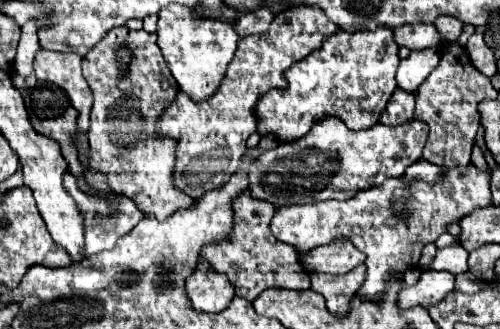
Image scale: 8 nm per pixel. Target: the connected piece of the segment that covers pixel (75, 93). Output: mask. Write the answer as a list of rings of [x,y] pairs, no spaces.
[[[40,49],[34,61],[38,81],[50,81],[66,89],[74,109],[78,109],[78,131],[88,133],[90,127],[90,109],[92,109],[92,91],[80,69],[80,55],[72,53],[52,53]]]

